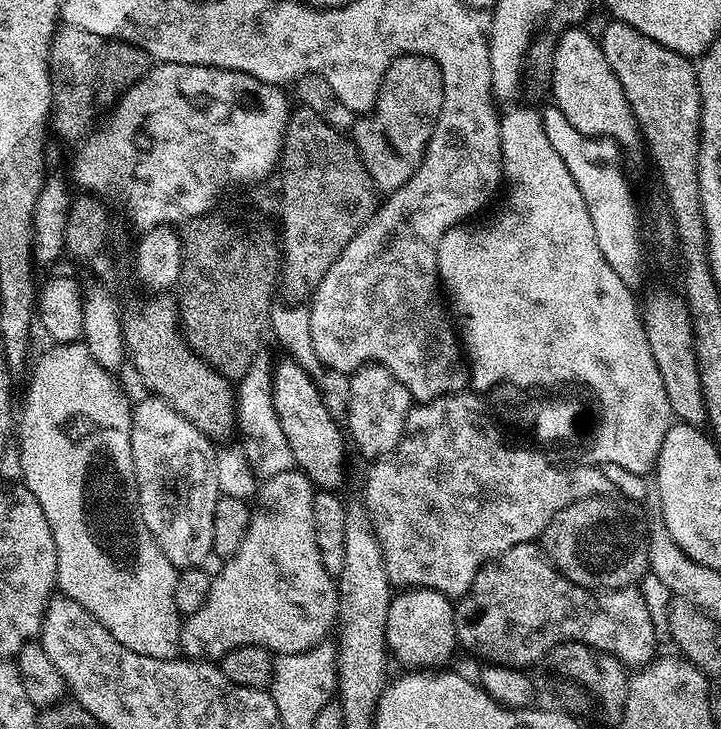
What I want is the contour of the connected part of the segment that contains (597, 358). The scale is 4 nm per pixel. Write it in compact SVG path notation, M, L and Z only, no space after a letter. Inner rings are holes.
M532 108L510 109L508 113L500 116L500 137L503 183L506 185L503 193L504 205L485 224L480 224L477 228L472 222L456 224L446 230L446 234L442 234L442 242L438 242L438 270L442 292L450 305L463 351L467 353L466 363L470 369L471 387L479 393L483 388L488 388L492 380L516 380L516 384L548 384L548 380L564 380L564 376L580 376L580 380L588 380L588 384L592 384L592 388L600 392L600 400L604 400L604 428L600 428L600 440L596 440L596 448L592 448L592 464L601 466L604 463L613 463L638 476L647 477L656 467L658 450L662 450L662 438L666 438L666 430L674 422L674 417L670 402L666 398L666 386L662 386L662 374L658 374L654 354L650 354L650 342L646 338L641 305L638 300L636 304L632 297L633 289L630 285L622 282L610 262L602 258L602 250L594 238L590 210L586 210L586 202L578 190L578 182L574 182L570 170L566 170L566 162L562 162L558 150L554 150L550 143L550 138L546 138L543 115Z

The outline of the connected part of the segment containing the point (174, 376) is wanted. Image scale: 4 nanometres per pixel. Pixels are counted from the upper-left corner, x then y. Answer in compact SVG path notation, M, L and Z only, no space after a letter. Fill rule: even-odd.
M168 294L153 295L153 300L142 301L129 316L127 313L123 317L124 351L151 395L161 396L171 408L182 414L182 418L198 426L209 440L219 442L237 431L237 389L233 381L224 377L218 369L211 368L188 345L181 335L177 301L170 297Z

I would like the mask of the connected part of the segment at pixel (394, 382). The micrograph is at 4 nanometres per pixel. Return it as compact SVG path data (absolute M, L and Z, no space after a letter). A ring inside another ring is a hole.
M363 364L361 368L357 368L351 373L348 384L348 428L346 424L346 432L356 443L356 448L362 455L368 459L368 462L375 462L384 456L389 456L398 446L398 442L404 433L404 423L408 417L408 412L414 406L414 401L410 390L406 390L406 386L402 386L402 382L398 378L394 378L394 374L390 374L390 370L386 370L381 364Z

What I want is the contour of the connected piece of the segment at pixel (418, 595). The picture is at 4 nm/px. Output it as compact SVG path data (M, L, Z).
M405 588L393 595L388 613L386 614L386 643L389 653L403 667L408 670L436 670L452 656L452 651L457 651L456 639L456 609L453 597L442 594L438 590L429 588Z

